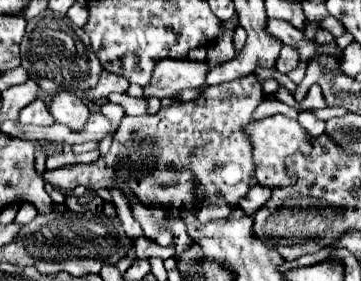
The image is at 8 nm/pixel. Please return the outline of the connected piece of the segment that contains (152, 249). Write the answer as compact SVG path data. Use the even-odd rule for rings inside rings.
M145 236L143 238L137 238L135 240L135 252L139 259L151 258L151 256L159 256L159 258L171 258L175 254L173 248L161 248L157 244L153 244L151 240L147 240Z

